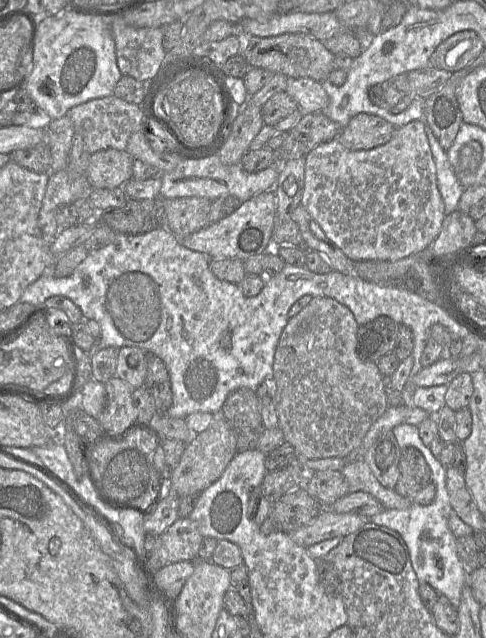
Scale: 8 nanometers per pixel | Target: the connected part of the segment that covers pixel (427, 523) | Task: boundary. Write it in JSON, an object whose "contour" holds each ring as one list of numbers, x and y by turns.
{"contour":[[400,423,392,431,401,449,405,446,414,446,421,451,431,469,431,482,436,487,436,495,433,502,428,505,412,503,406,509,384,508,370,517,370,521,397,531,408,548,410,561,419,581,429,583,439,595,446,596,458,609,462,590,469,584,469,575,459,560,457,537,448,523,449,514,453,508,446,488,446,467,433,455,429,446,423,443,417,426]]}

